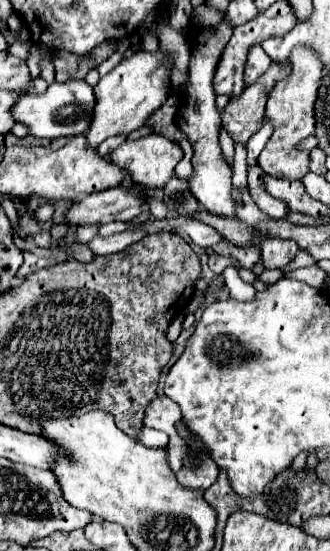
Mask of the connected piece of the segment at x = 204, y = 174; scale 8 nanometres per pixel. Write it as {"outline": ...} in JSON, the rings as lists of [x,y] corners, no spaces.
{"outline":[[[224,21],[220,25],[212,27],[212,35],[202,33],[202,45],[192,47],[190,63],[188,63],[188,79],[186,79],[186,99],[182,101],[176,113],[176,127],[188,137],[194,149],[192,157],[192,169],[194,175],[190,177],[188,185],[192,195],[208,209],[210,213],[228,213],[228,217],[234,215],[234,205],[230,199],[230,187],[232,187],[232,169],[226,165],[218,135],[220,135],[220,113],[216,109],[216,95],[212,89],[212,77],[216,73],[216,65],[220,61],[220,55],[224,51],[224,45],[230,41],[234,27]]]}

